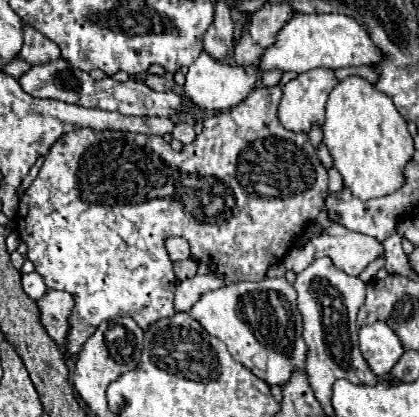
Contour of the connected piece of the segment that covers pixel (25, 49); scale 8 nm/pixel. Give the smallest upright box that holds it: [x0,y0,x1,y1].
[20,24,60,64]

